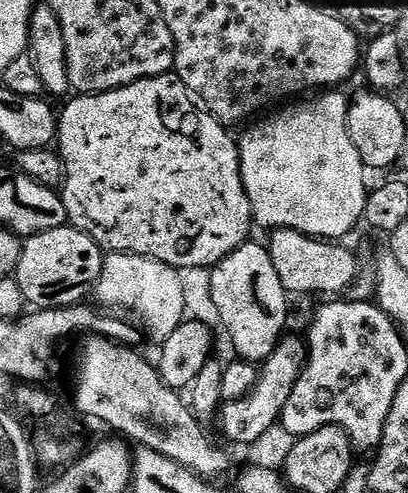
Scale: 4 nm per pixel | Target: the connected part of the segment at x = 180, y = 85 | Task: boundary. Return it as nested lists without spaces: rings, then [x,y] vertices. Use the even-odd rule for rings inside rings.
[[[158,75],[119,87],[115,91],[103,91],[99,95],[79,95],[61,111],[58,121],[57,150],[63,159],[67,174],[61,188],[63,204],[67,210],[67,222],[77,230],[84,231],[104,252],[120,251],[126,255],[144,255],[180,269],[191,266],[213,268],[222,259],[229,257],[229,253],[233,253],[241,244],[252,238],[253,216],[239,164],[239,144],[234,138],[231,140],[231,135],[227,132],[230,130],[217,122],[210,111],[197,106],[196,96],[192,95],[185,81],[181,81],[178,75]]]

